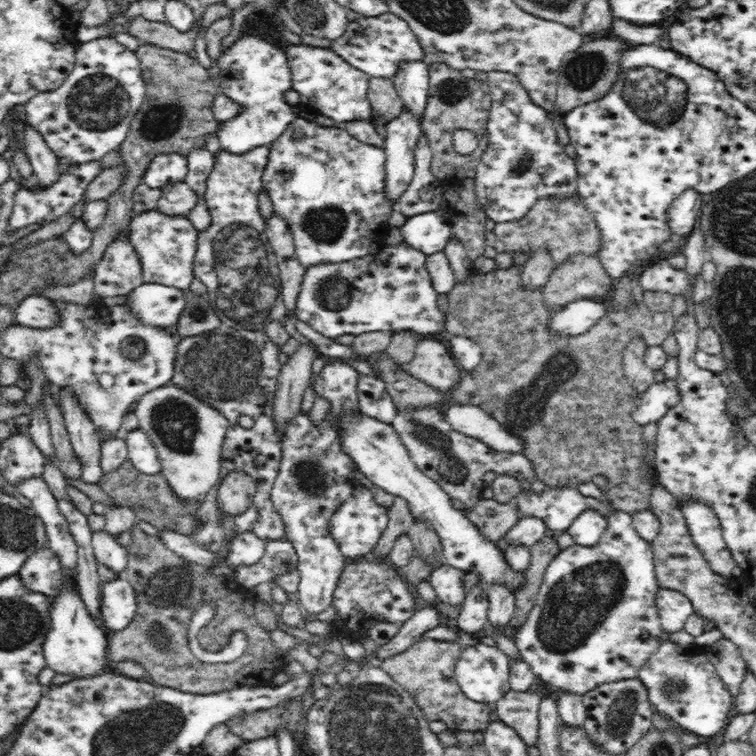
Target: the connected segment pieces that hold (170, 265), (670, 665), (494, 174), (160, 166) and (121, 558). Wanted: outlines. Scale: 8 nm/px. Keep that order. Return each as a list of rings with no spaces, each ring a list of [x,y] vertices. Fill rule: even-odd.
[[[156,206],[151,211],[133,214],[129,222],[128,238],[132,247],[140,255],[145,283],[154,283],[188,289],[193,275],[193,258],[197,247],[198,230],[186,216],[168,216],[158,212]]]
[[[664,639],[639,670],[639,679],[648,691],[655,712],[666,718],[671,726],[688,732],[688,736],[720,736],[720,730],[730,723],[732,693],[716,673],[715,666],[705,654],[694,654],[691,646]]]
[[[493,71],[486,82],[492,107],[487,122],[487,148],[474,170],[475,195],[486,216],[496,223],[512,223],[528,214],[543,199],[568,199],[577,194],[577,168],[575,161],[566,154],[564,145],[558,141],[552,114],[536,106],[530,100],[516,75]]]
[[[170,152],[160,154],[151,160],[143,174],[142,183],[150,188],[162,188],[176,182],[184,181],[186,176],[187,159],[185,156]]]
[[[106,530],[94,531],[91,536],[94,556],[99,564],[105,564],[112,571],[121,574],[128,566],[128,550]]]

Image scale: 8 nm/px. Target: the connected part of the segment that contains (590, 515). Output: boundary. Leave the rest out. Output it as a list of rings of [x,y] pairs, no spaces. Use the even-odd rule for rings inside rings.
[[[586,510],[566,530],[575,544],[594,546],[608,526],[607,518],[596,510]]]

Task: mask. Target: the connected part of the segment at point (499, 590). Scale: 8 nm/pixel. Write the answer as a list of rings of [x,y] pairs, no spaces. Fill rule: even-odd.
[[[492,584],[486,587],[488,595],[488,621],[492,625],[493,630],[499,633],[499,630],[510,624],[516,610],[516,597],[512,593],[511,588],[503,586],[503,584]]]

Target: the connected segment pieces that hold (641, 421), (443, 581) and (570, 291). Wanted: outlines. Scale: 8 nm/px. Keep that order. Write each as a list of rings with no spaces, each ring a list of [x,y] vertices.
[[[672,379],[654,383],[638,395],[640,401],[631,412],[631,418],[641,428],[650,422],[658,422],[679,401],[679,391]]]
[[[442,562],[436,570],[433,570],[428,581],[436,591],[436,600],[451,606],[461,605],[466,594],[463,574],[462,571],[446,562]]]
[[[574,253],[548,277],[543,286],[544,299],[555,309],[569,301],[598,298],[611,289],[612,279],[597,253]]]

